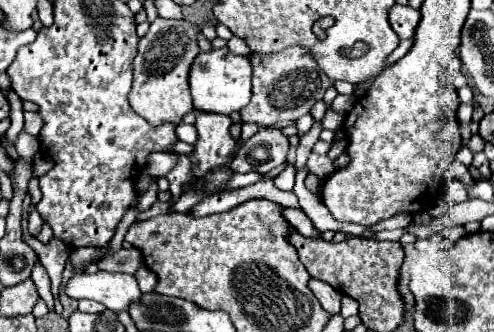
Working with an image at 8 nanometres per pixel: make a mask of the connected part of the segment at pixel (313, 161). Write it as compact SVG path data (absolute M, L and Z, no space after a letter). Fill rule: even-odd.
M310 154L310 158L308 158L306 166L308 166L308 170L310 170L310 172L318 174L318 178L322 178L322 180L326 180L328 176L332 176L332 174L330 174L330 170L334 170L332 160L330 160L328 156L316 156L316 154Z

